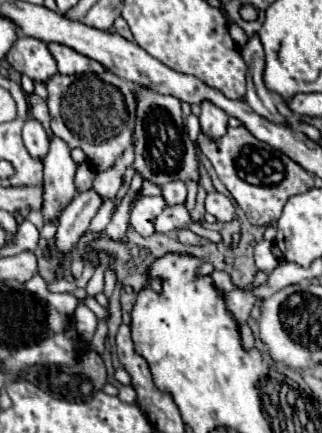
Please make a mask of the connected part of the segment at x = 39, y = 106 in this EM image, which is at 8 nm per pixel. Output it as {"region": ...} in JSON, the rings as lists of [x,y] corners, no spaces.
{"region":[[[30,94],[30,96],[28,96],[28,102],[30,102],[30,114],[32,114],[34,118],[38,118],[38,120],[44,124],[48,136],[52,136],[52,130],[50,130],[50,114],[48,114],[46,102],[44,102],[38,94]]]}

